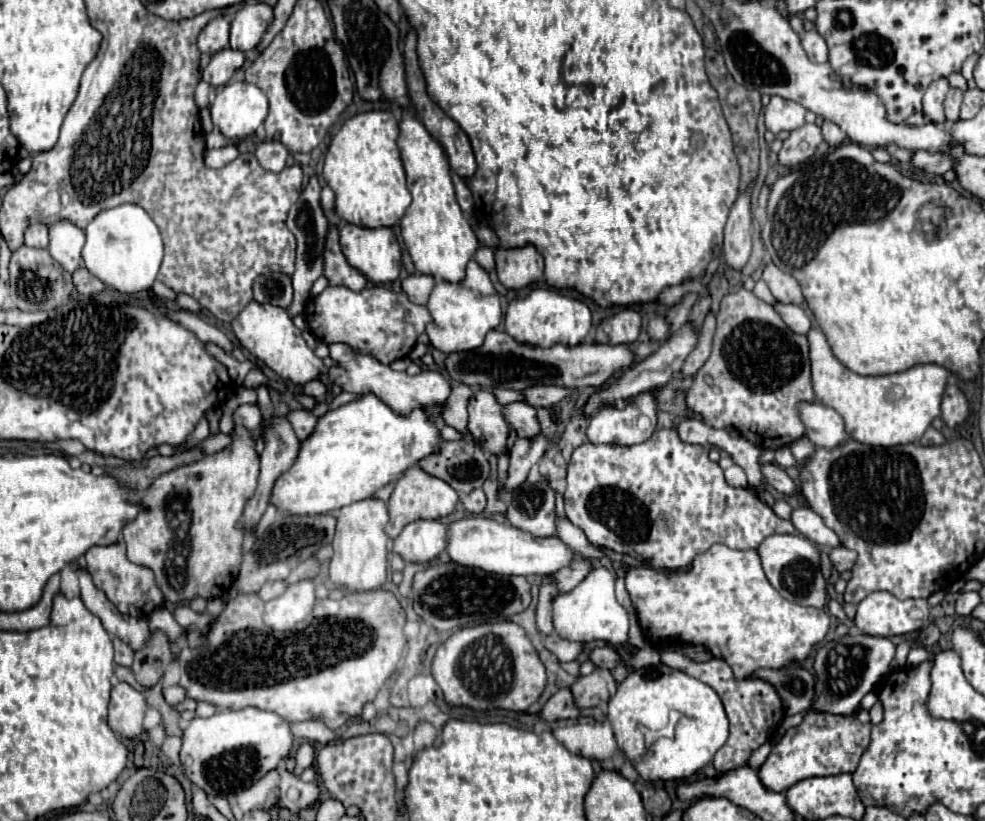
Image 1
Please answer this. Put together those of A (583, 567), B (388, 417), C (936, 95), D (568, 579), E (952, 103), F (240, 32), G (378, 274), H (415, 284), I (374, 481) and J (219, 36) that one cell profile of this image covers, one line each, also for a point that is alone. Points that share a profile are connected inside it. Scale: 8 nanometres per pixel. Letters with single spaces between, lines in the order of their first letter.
A D
B I
C
E
F
G
H
J

